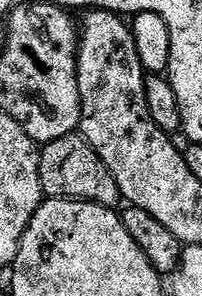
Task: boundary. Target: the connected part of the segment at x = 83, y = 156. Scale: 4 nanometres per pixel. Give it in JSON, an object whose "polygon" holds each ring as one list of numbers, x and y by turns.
{"polygon":[[79,132,47,142,40,149,40,187,48,197,75,197,109,207,121,200,120,188,114,183,106,163,102,163,100,156]]}

